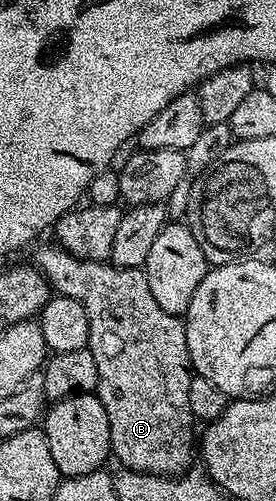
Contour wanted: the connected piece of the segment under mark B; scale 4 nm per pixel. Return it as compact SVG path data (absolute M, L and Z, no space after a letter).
M51 245L51 247L42 247L34 255L33 262L39 271L46 276L51 288L57 294L64 297L72 297L84 305L84 313L88 313L88 325L90 326L90 346L89 351L92 357L96 357L96 373L98 374L98 385L96 394L98 399L104 405L108 413L108 429L110 430L110 450L113 458L119 459L121 465L127 471L136 471L140 475L168 475L171 477L181 476L183 473L191 470L190 462L196 459L196 431L194 435L193 427L196 427L196 420L192 409L188 409L188 385L192 378L192 368L190 365L190 354L188 353L188 341L186 340L186 324L179 316L172 313L164 313L160 309L156 297L152 297L152 289L148 289L148 277L145 270L137 267L116 267L109 261L97 263L88 261L80 257L72 257L62 247Z

